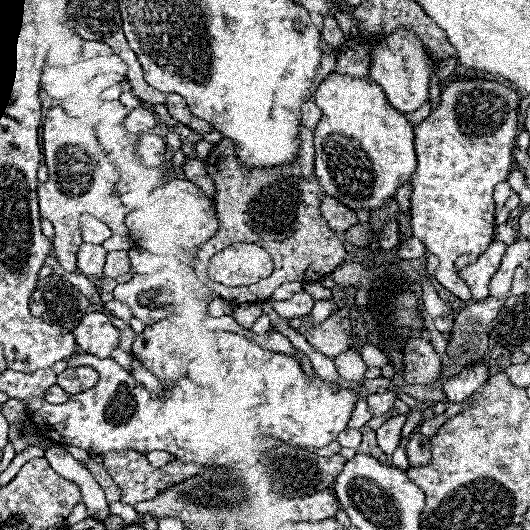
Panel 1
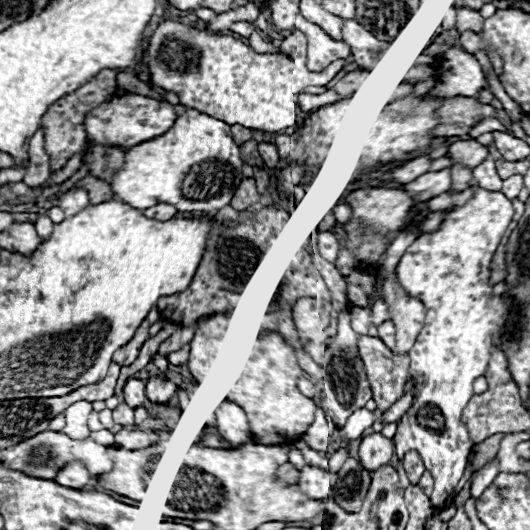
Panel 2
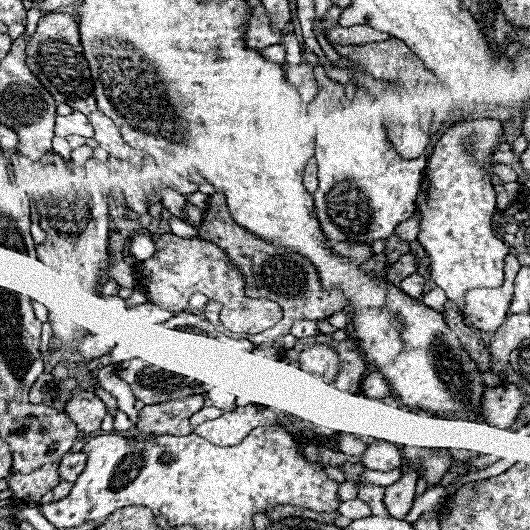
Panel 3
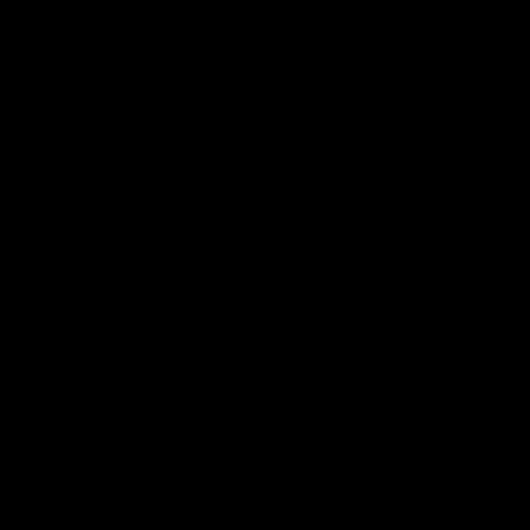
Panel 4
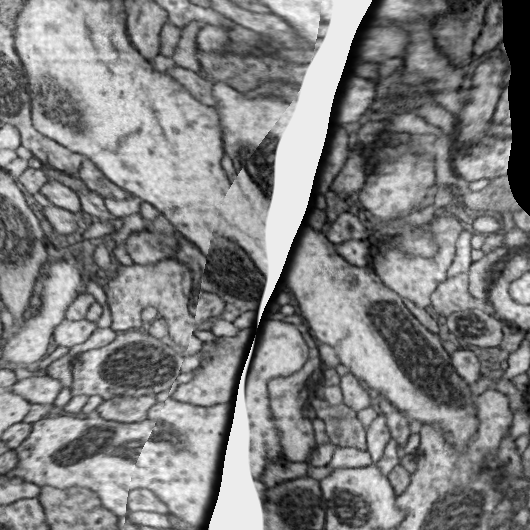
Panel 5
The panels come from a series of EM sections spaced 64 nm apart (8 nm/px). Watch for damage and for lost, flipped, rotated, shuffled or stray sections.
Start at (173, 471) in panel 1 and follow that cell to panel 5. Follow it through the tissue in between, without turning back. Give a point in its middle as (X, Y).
(77, 520)

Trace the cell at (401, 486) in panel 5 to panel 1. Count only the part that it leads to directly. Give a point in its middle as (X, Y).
(420, 447)

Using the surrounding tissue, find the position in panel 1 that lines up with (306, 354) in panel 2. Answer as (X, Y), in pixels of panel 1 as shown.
(214, 250)

